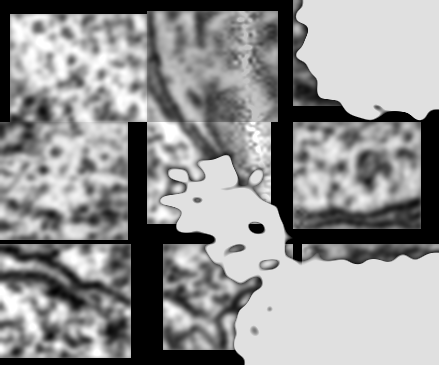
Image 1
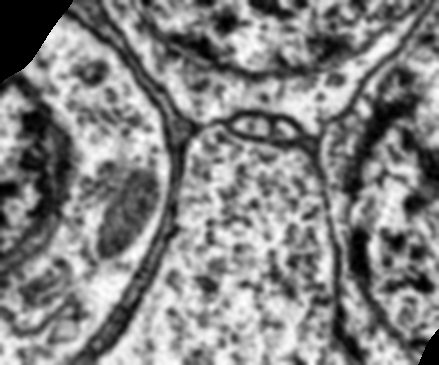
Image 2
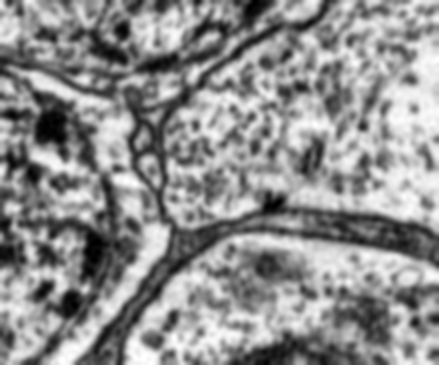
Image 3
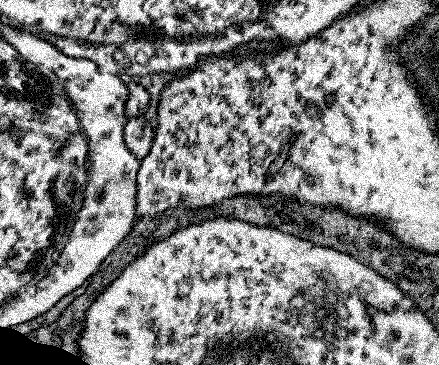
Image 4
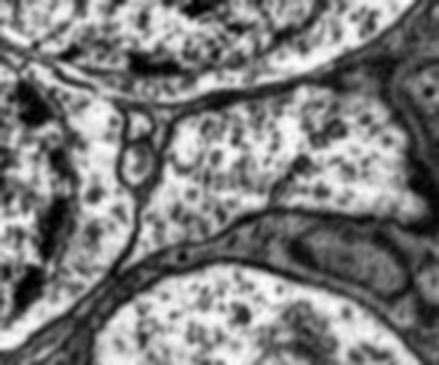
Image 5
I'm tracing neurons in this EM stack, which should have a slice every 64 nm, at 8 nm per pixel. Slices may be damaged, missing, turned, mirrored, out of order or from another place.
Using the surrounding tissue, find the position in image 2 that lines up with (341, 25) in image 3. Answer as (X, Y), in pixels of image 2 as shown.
(312, 351)

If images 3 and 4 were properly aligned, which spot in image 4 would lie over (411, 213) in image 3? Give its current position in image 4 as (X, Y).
(372, 221)

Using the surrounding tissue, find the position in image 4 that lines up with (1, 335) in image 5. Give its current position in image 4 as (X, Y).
(3, 307)

